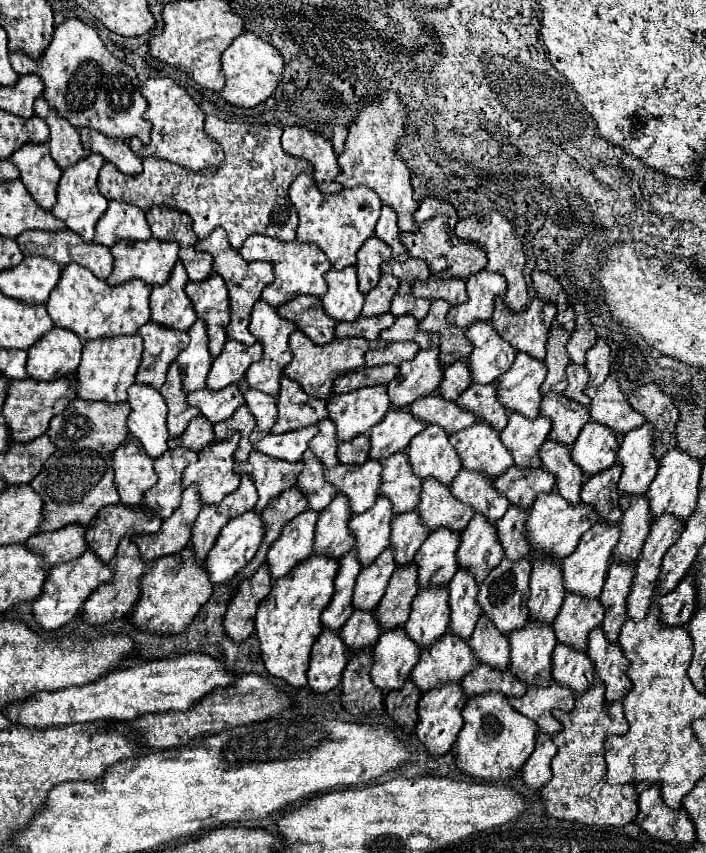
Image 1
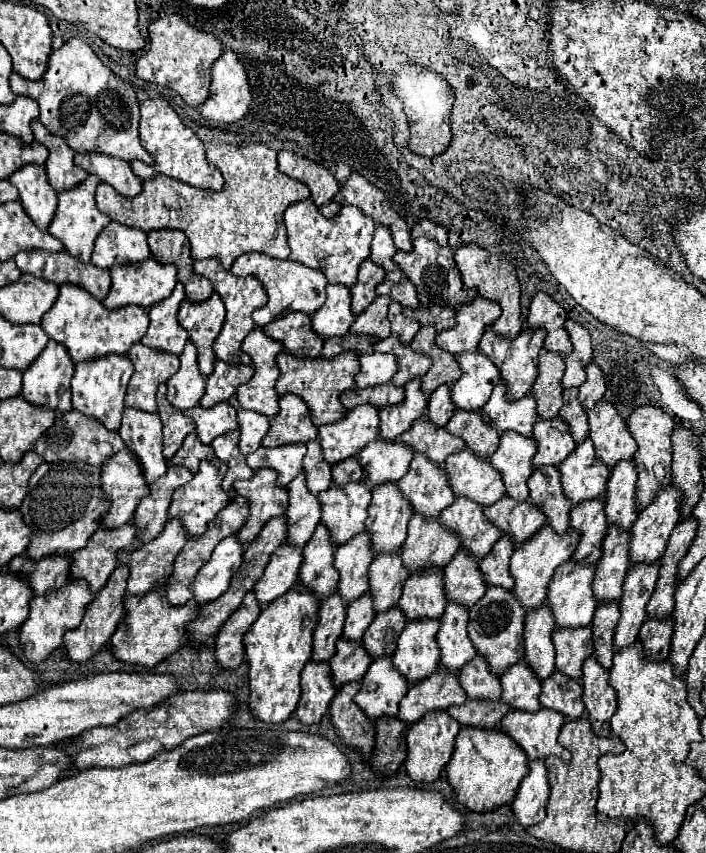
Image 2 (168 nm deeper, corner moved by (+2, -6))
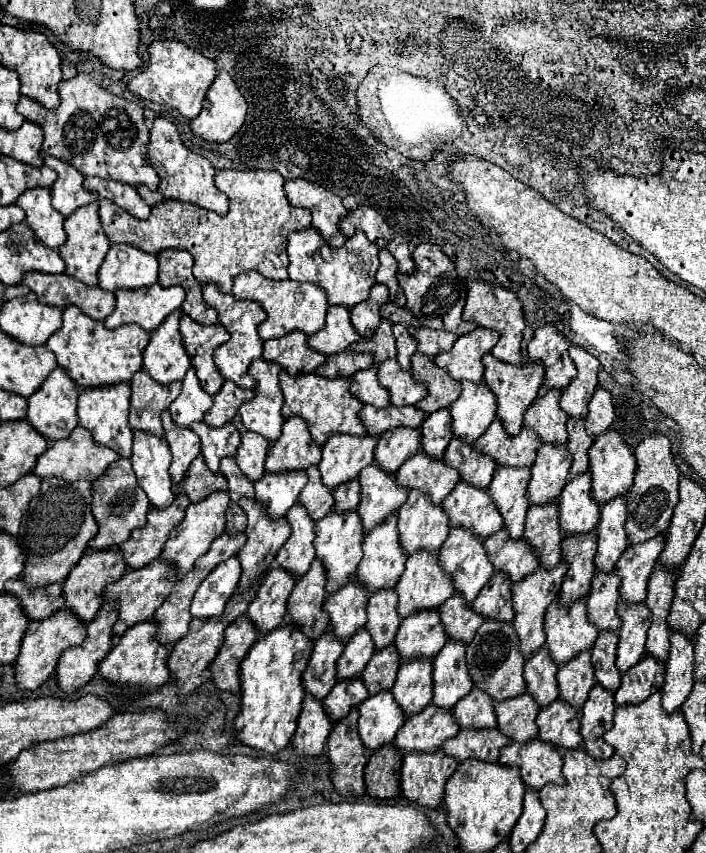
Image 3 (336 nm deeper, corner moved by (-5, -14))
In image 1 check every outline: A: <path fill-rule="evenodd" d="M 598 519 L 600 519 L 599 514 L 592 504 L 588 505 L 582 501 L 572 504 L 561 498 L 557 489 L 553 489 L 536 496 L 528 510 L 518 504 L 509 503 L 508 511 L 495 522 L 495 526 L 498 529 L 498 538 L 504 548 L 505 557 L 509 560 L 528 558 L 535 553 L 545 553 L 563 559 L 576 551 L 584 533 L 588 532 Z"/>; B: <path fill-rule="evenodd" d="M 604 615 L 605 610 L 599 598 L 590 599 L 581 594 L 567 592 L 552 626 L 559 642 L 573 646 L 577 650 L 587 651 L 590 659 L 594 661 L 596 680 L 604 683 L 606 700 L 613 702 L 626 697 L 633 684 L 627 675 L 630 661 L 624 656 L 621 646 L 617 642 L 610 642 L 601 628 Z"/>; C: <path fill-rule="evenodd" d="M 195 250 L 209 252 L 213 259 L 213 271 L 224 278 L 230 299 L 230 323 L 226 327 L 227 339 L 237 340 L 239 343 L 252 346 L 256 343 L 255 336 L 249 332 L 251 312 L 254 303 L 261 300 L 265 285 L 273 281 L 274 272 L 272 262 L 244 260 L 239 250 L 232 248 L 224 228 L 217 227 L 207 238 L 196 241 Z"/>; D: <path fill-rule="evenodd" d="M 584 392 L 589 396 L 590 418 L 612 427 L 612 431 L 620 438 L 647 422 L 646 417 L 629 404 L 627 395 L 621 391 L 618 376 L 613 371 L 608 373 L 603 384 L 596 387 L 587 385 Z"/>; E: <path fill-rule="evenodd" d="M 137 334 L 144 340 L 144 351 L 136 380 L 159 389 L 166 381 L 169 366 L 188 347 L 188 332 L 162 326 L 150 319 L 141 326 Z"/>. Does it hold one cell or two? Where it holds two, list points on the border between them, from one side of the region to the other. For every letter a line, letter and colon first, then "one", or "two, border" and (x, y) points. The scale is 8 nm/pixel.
A: two, border (528, 510), (525, 529), (532, 553)
B: two, border (600, 626), (597, 625), (588, 634), (587, 650)
C: one
D: one
E: one

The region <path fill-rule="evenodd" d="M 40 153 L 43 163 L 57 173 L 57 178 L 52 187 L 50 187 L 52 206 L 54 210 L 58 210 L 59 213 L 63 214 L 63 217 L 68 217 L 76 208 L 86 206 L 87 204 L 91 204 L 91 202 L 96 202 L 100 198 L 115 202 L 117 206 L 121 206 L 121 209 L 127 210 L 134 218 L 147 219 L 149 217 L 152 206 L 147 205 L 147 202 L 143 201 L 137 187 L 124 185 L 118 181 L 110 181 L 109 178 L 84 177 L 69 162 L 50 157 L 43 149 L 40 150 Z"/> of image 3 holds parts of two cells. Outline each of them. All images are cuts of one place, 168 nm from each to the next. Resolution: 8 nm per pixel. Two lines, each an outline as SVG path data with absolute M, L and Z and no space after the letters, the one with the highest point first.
M40 150L42 161L49 168L55 170L57 178L50 187L52 206L63 217L68 217L76 208L96 202L100 197L89 190L84 190L84 176L69 162L50 157L44 150Z
M84 177L84 190L98 194L100 198L115 202L121 209L138 219L147 219L152 206L143 201L137 187L124 185L118 181L110 181L109 178Z

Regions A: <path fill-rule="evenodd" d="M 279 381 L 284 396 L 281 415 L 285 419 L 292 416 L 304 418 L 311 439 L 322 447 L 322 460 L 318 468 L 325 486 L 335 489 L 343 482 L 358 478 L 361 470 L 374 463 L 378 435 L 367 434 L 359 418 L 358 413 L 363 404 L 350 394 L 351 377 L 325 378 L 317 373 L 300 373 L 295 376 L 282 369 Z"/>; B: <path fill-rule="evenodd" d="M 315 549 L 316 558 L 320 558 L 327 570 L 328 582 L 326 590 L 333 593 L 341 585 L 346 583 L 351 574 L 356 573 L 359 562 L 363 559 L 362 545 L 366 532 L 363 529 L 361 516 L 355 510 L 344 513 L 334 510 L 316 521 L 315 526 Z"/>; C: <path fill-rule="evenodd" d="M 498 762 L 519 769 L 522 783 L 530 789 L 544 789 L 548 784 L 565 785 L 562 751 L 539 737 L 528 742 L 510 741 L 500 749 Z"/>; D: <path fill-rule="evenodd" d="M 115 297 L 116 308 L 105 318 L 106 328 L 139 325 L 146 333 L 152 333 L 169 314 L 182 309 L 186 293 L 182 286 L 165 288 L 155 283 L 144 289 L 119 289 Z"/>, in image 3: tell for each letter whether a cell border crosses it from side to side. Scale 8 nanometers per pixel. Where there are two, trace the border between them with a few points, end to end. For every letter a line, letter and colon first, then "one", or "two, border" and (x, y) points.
A: two, border (365, 434), (334, 433), (322, 446)
B: one
C: one
D: one

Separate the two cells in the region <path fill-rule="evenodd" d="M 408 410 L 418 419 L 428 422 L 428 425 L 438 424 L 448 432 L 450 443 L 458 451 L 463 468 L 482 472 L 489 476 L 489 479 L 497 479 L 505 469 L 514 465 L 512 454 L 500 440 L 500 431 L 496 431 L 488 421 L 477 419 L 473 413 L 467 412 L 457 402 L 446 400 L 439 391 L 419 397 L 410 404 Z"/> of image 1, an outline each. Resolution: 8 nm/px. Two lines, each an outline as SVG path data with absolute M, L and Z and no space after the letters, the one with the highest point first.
M439 391L419 397L408 410L418 419L428 422L428 425L438 424L448 435L471 427L477 421L473 413L467 412L455 401L446 400Z
M486 420L449 435L450 443L458 451L463 468L482 472L489 479L497 479L505 469L514 465L508 448L500 440L500 431Z

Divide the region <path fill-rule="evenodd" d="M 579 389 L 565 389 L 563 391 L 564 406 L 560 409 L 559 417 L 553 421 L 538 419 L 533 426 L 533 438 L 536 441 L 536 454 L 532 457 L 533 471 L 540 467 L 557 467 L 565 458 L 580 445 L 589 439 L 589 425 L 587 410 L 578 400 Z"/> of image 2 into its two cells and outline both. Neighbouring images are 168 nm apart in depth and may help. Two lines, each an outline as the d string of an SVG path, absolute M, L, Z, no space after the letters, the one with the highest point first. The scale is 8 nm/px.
M565 389L563 391L564 406L559 413L559 418L566 422L576 445L589 439L587 410L580 404L578 394L579 389Z
M562 418L553 421L538 419L533 426L536 454L532 457L533 471L540 467L557 467L576 448L566 422Z

